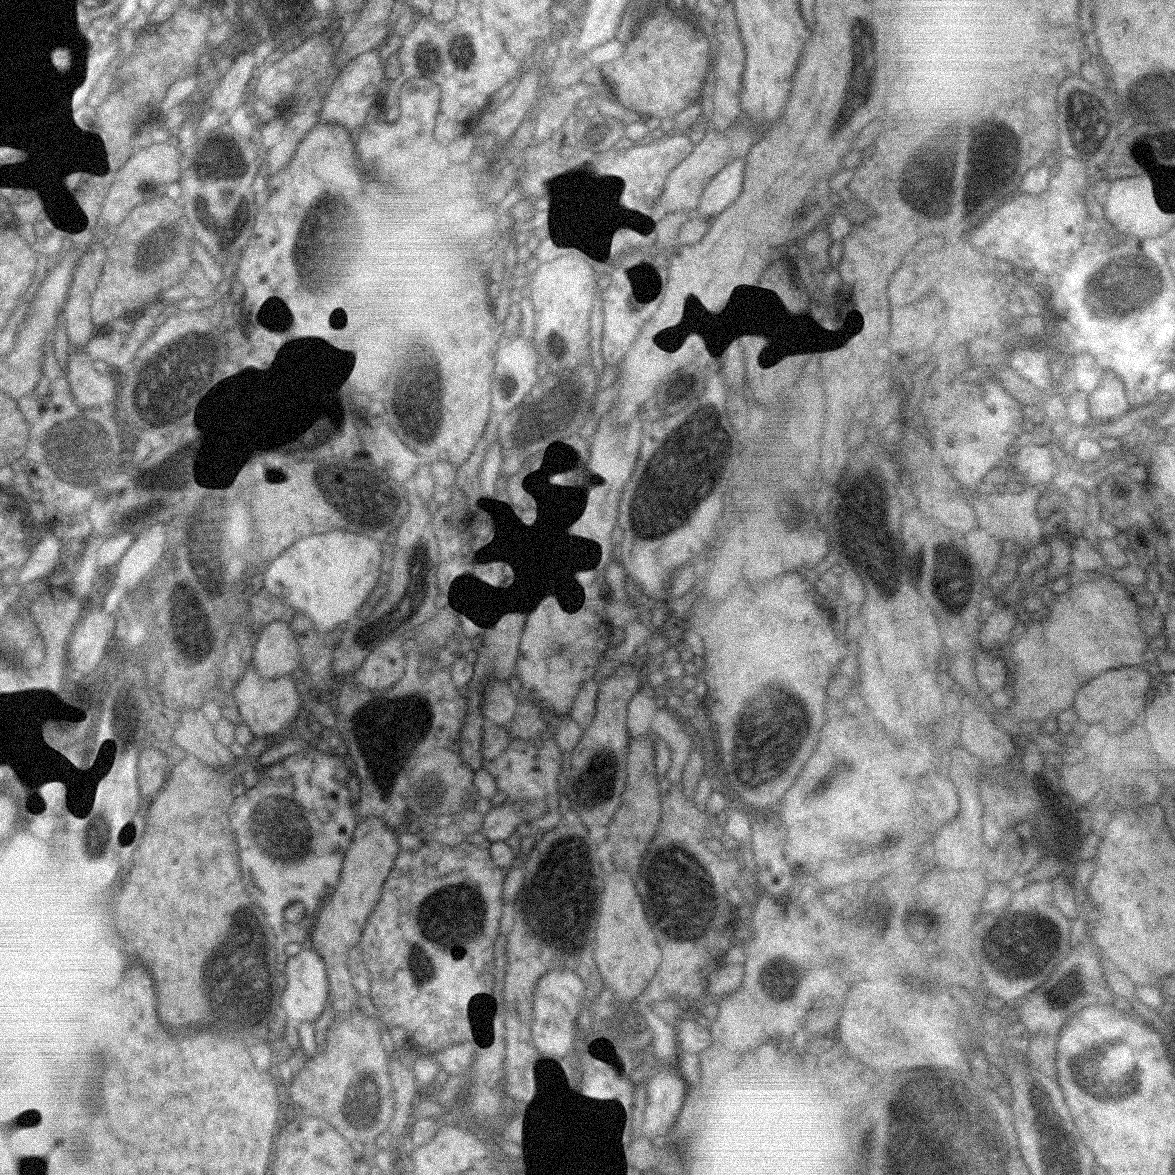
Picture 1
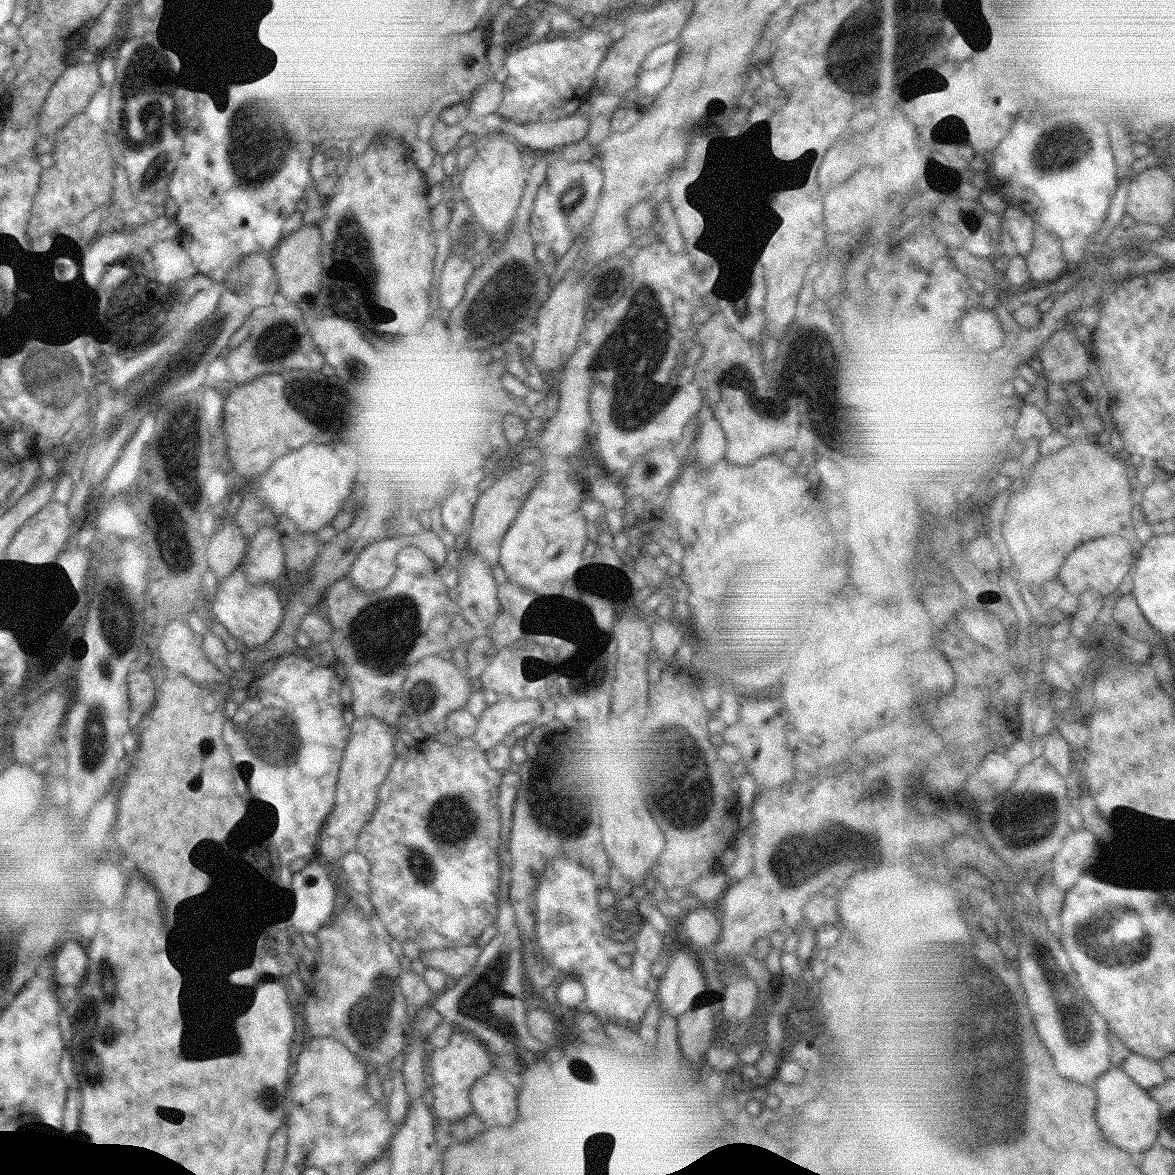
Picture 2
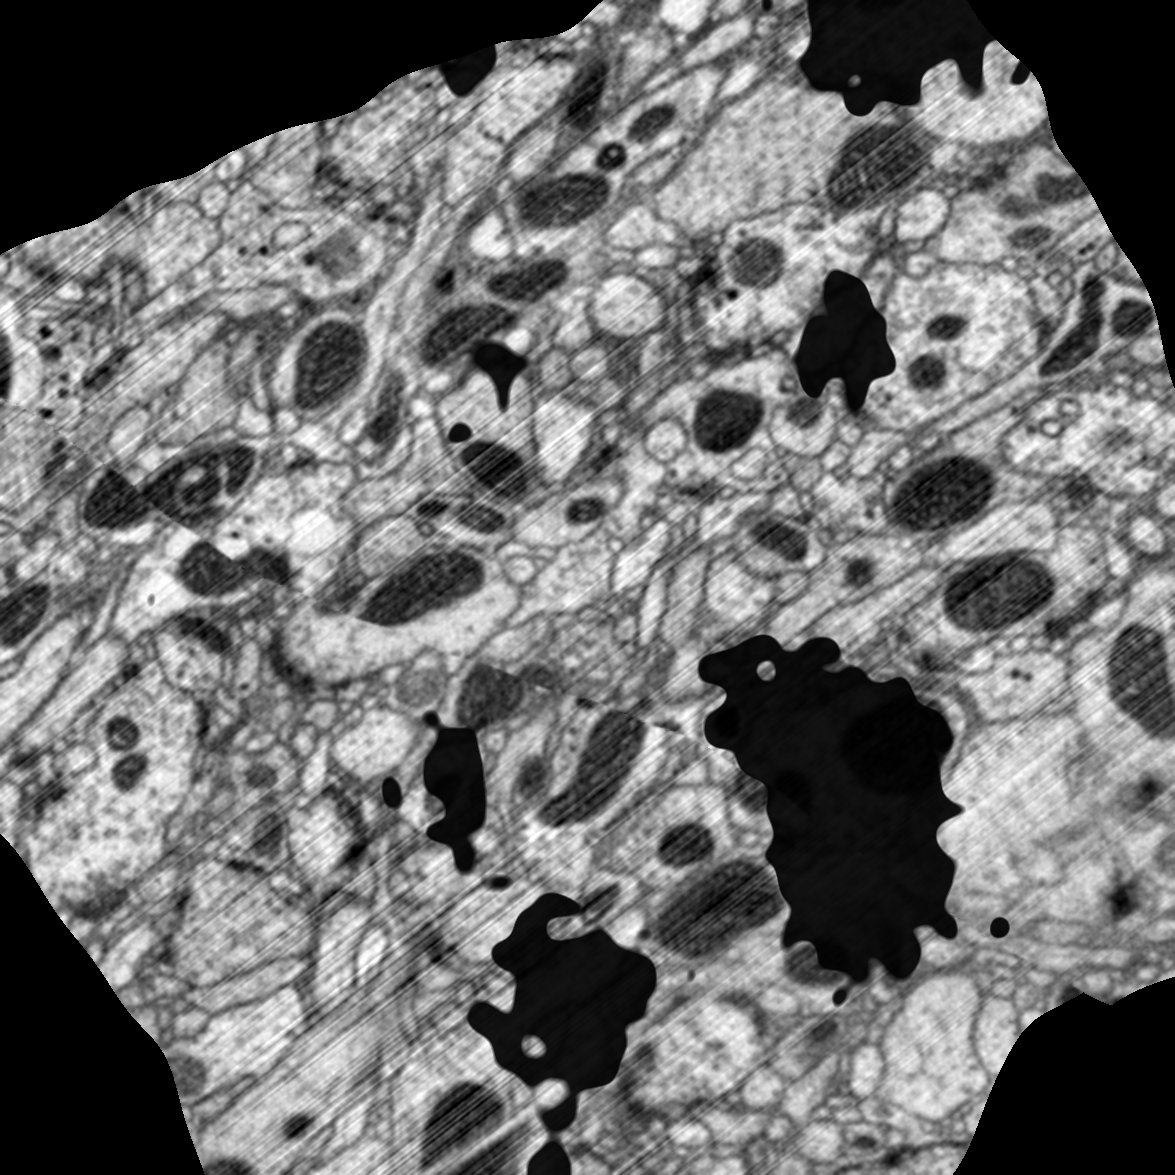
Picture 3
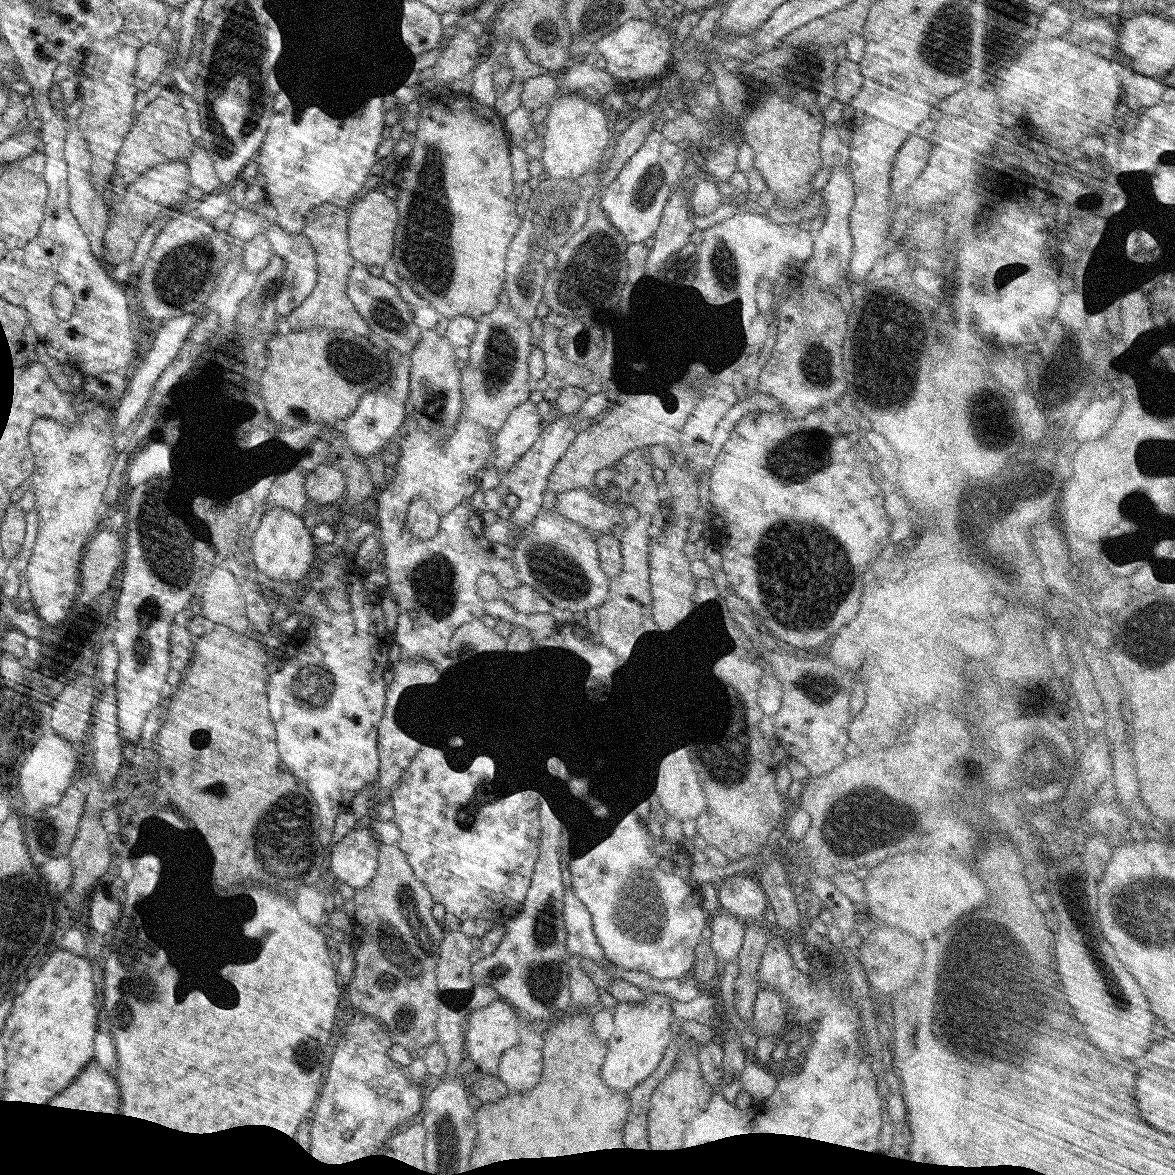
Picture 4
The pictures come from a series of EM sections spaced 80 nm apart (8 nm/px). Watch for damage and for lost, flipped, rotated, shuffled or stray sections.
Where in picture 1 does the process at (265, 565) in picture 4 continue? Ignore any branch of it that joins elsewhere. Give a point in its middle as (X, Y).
(269, 706)

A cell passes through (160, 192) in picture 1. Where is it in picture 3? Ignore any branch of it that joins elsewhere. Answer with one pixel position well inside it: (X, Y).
(126, 439)

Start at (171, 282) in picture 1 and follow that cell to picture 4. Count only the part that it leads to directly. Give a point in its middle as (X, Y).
(161, 134)

